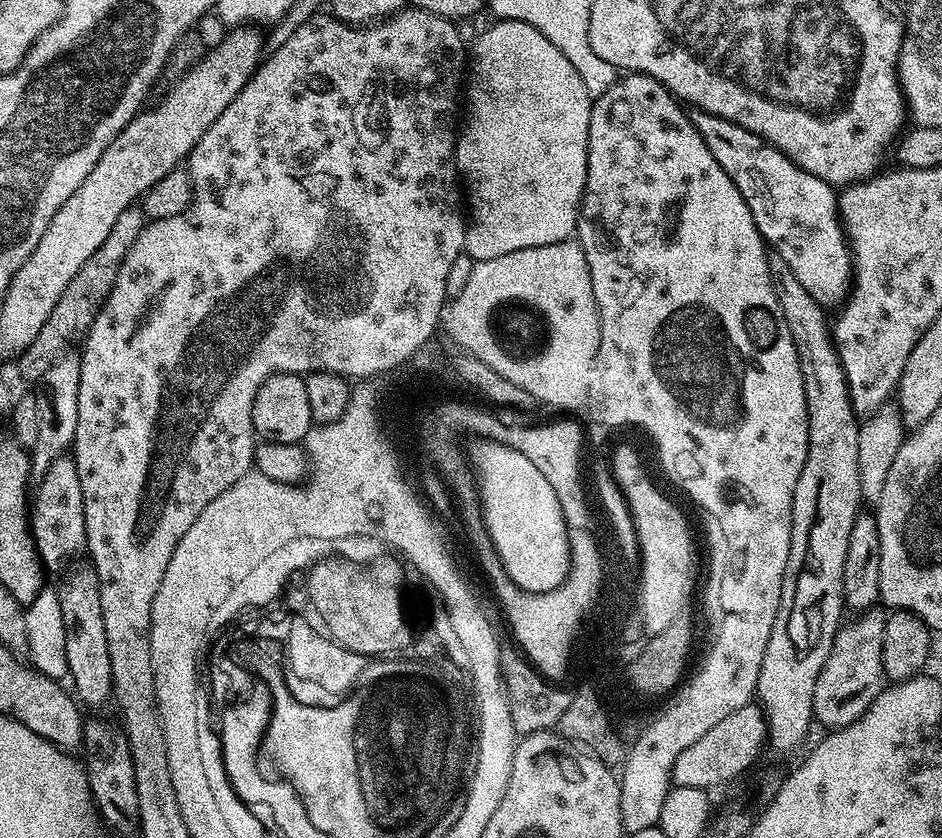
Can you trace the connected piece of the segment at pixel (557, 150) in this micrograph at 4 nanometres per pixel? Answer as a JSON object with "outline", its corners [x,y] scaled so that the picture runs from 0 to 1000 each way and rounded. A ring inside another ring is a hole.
{"outline":[[[527,24],[522,26],[522,30],[520,30],[510,44],[507,43],[508,42],[500,49],[499,80],[495,86],[495,129],[497,124],[497,135],[495,135],[494,138],[492,135],[490,152],[487,154],[484,165],[484,204],[487,214],[490,216],[492,223],[495,226],[495,243],[499,249],[499,257],[496,259],[493,274],[493,301],[495,305],[498,305],[498,311],[501,313],[519,310],[520,308],[533,308],[533,303],[546,303],[546,298],[565,298],[571,294],[584,294],[588,289],[597,289],[598,286],[604,285],[604,283],[613,276],[616,260],[616,242],[620,235],[622,208],[624,206],[624,161],[626,160],[626,136],[628,135],[628,122],[631,118],[626,112],[622,112],[622,101],[619,100],[618,93],[614,93],[614,84],[609,84],[609,79],[605,79],[601,64],[597,64],[597,60],[592,60],[592,55],[588,55],[588,50],[584,50],[584,45],[580,45],[580,41],[567,36],[567,31],[563,31],[558,26],[550,26],[549,24]]]}

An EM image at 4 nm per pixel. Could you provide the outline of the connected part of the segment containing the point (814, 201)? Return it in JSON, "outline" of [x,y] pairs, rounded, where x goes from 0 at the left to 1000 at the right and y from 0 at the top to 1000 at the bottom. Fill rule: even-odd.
{"outline":[[[742,131],[734,135],[735,148],[745,160],[762,198],[783,222],[812,292],[843,322],[843,332],[856,341],[872,365],[891,364],[900,357],[904,341],[904,298],[892,265],[890,229],[884,221],[851,203],[830,179],[805,160]]]}

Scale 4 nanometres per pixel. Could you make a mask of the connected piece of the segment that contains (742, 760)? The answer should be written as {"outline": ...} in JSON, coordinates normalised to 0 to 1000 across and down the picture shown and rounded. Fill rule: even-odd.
{"outline":[[[799,838],[788,842],[788,847],[779,847],[766,862],[760,863],[751,876],[745,876],[741,885],[736,885],[715,909],[713,933],[717,938],[737,938],[748,943],[757,943],[772,931],[781,931],[803,906],[807,896],[815,888],[815,860],[811,846]]]}

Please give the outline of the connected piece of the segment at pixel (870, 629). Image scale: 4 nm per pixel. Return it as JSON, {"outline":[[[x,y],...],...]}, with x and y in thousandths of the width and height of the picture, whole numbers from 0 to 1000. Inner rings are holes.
{"outline":[[[929,723],[912,732],[901,745],[900,741],[893,743],[887,753],[881,780],[868,804],[868,814],[864,814],[862,853],[865,863],[872,864],[875,871],[897,869],[915,857],[932,833],[935,821],[939,820],[936,790],[939,736],[939,732]]]}

